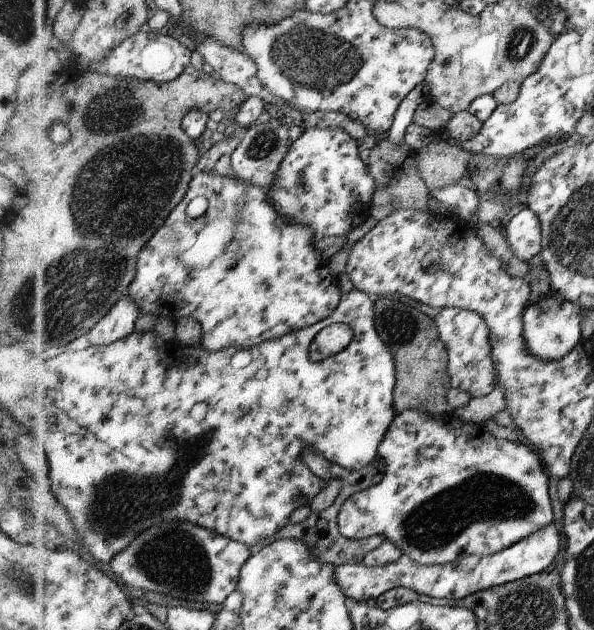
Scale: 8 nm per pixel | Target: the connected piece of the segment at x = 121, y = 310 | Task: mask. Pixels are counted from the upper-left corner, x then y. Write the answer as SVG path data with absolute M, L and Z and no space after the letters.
M126 295L89 335L92 346L109 346L129 337L137 329L142 310L134 299Z

